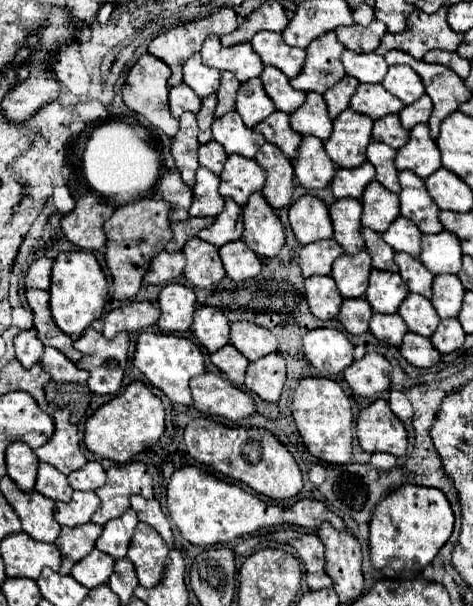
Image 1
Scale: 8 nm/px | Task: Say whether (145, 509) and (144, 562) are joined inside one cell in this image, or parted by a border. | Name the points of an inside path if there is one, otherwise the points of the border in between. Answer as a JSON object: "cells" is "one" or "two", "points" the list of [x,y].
{"cells":"two","points":[[140,521],[144,522],[145,524],[148,524],[149,526],[152,526],[161,535],[161,538],[166,542],[166,545],[170,549]]}

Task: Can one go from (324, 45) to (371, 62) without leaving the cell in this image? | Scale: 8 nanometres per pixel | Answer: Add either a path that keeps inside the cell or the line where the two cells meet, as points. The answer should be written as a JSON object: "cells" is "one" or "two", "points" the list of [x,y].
{"cells":"two","points":[[346,49],[343,50],[343,53],[341,54],[341,62],[345,67],[346,75]]}

